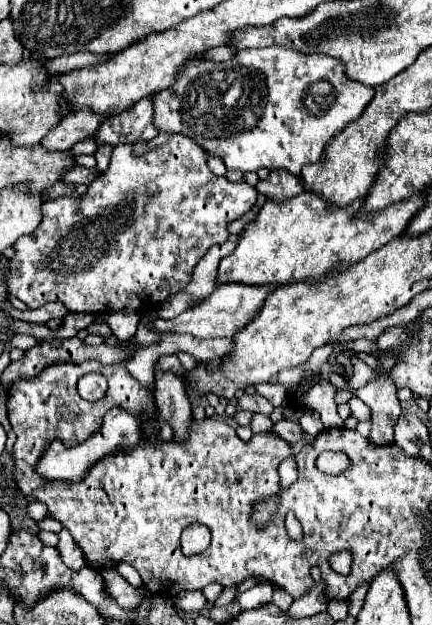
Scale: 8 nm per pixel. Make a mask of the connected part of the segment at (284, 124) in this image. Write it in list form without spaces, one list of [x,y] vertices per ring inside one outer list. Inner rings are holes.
[[[265,47],[243,49],[233,59],[223,63],[193,61],[183,73],[179,73],[175,85],[155,93],[153,99],[155,123],[161,131],[183,133],[195,139],[207,153],[221,157],[227,169],[239,169],[245,173],[259,169],[285,169],[299,175],[305,165],[321,161],[333,137],[337,137],[347,123],[363,113],[365,105],[373,99],[373,93],[373,87],[345,77],[345,65],[341,65],[341,61],[333,61],[333,57],[303,55],[285,47]]]

